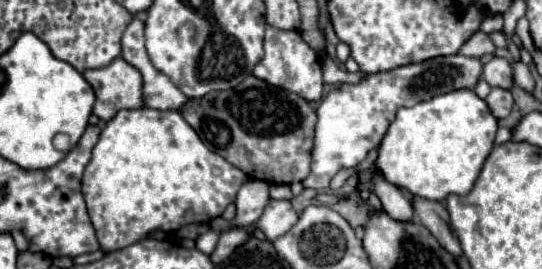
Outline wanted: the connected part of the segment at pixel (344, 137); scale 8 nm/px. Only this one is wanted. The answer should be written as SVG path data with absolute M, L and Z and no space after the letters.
M462 54L438 56L416 64L398 66L388 72L366 74L358 84L340 84L334 88L318 108L318 124L312 148L312 172L302 182L306 188L328 188L332 176L342 168L356 168L372 148L376 148L396 116L398 108L416 106L434 96L454 90L474 90L482 76L482 60Z

